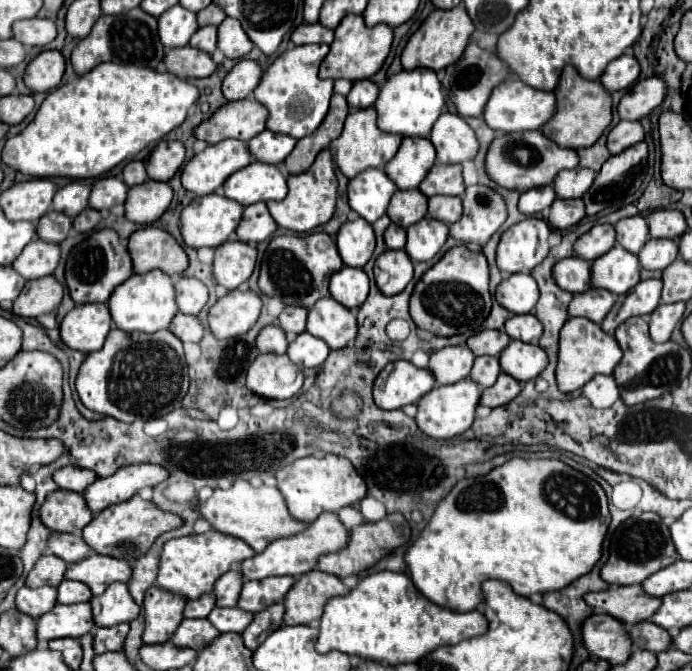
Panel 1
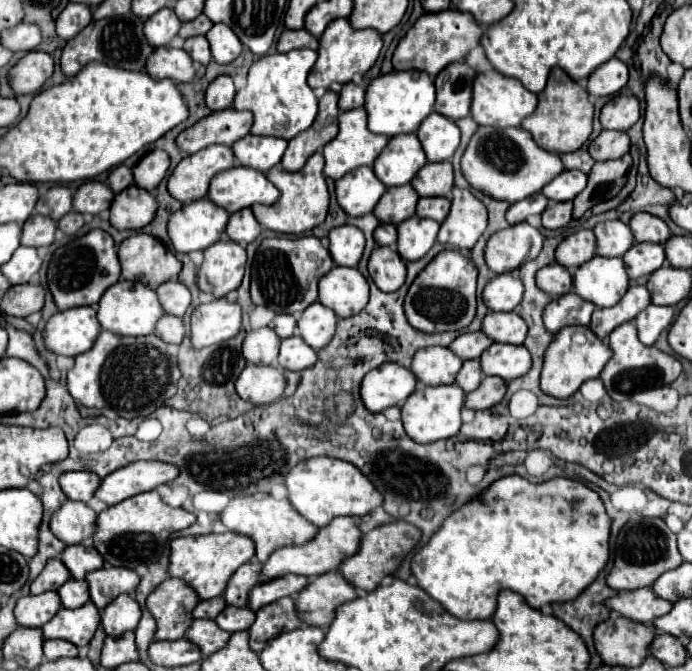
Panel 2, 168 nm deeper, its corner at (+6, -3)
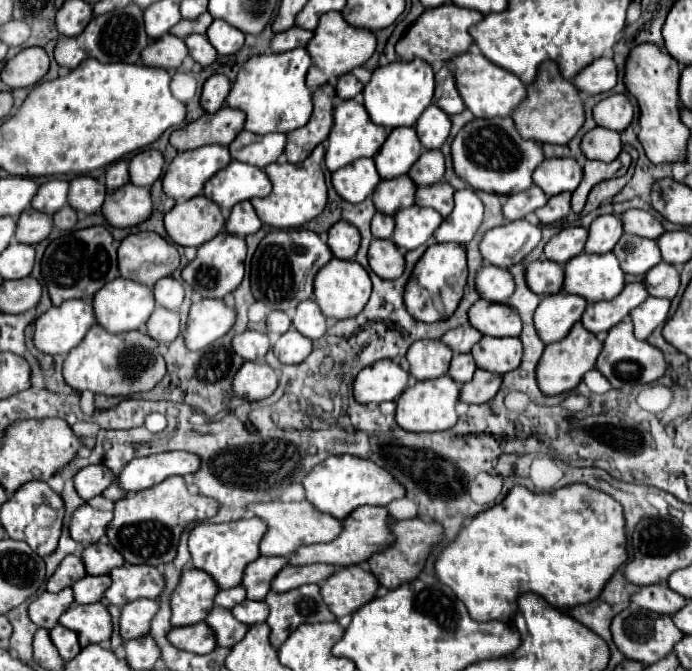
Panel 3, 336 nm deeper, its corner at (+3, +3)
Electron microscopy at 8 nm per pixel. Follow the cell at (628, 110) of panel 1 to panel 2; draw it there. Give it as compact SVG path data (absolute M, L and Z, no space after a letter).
M616 95L600 111L600 125L608 131L628 131L640 117L640 103L634 95Z

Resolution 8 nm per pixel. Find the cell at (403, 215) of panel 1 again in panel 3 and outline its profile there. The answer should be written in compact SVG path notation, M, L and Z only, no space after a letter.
M401 175L397 179L385 179L373 193L373 203L377 211L385 215L395 215L397 211L415 203L415 191L417 185L407 175Z

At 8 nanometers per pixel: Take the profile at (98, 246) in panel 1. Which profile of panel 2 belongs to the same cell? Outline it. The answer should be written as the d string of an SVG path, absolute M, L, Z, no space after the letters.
M102 229L72 239L54 251L48 265L48 289L60 311L80 305L96 305L102 293L120 279L120 263L112 237Z

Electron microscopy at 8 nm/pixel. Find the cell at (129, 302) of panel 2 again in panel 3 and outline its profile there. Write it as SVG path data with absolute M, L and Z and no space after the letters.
M117 277L97 291L93 309L99 325L111 333L125 333L145 327L155 309L155 297L143 283Z

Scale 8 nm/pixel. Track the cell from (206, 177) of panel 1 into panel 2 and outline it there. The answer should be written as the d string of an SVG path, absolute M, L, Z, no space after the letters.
M212 145L194 155L184 157L168 177L168 193L180 203L192 203L206 197L208 183L220 171L234 167L230 147Z

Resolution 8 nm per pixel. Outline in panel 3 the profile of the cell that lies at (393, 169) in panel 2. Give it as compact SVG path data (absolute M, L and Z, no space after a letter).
M397 127L391 129L387 141L381 145L377 155L373 157L381 179L393 179L407 175L409 167L419 159L423 147L417 139L413 127Z

